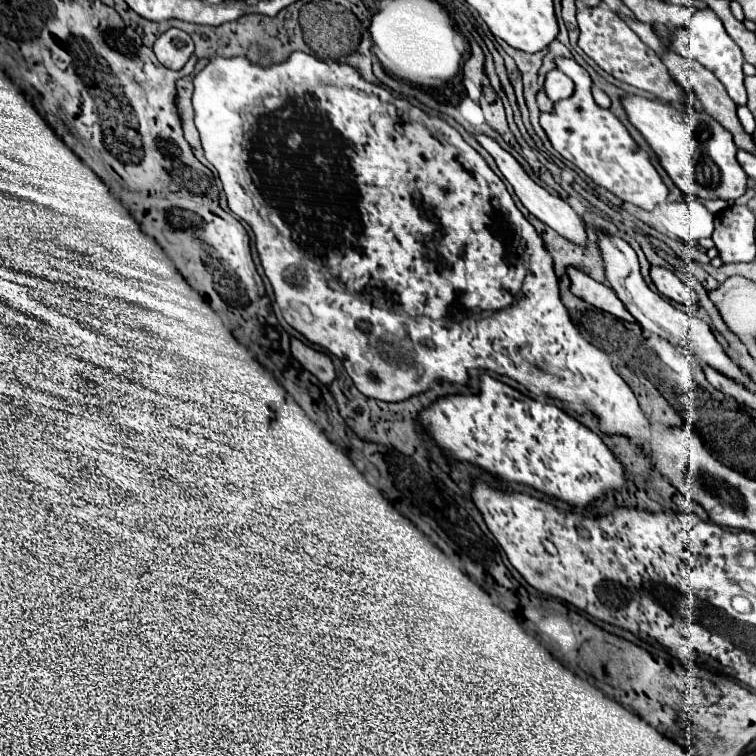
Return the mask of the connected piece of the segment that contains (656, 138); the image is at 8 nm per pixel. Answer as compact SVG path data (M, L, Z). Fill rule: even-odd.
M626 96L622 106L630 122L644 134L660 164L676 186L688 196L702 200L736 200L746 192L748 176L736 160L736 144L728 130L724 130L710 114L690 116L682 108L666 106L662 102L646 100L640 96Z

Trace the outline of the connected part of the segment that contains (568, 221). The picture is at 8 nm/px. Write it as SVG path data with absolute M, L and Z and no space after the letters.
M472 134L472 136L474 136L476 142L496 160L498 170L500 170L502 176L512 184L516 196L520 198L520 202L524 204L524 208L526 208L530 214L534 214L534 216L536 216L540 222L544 222L546 226L554 228L560 236L564 236L564 238L568 238L568 240L572 240L572 242L576 242L576 244L580 244L580 246L586 246L586 244L588 244L588 238L586 238L586 224L584 224L584 220L568 206L568 202L564 202L560 196L552 196L546 188L538 186L538 184L526 174L526 170L518 164L518 160L516 160L510 152L506 152L502 146L498 146L492 138L488 138L488 136L484 136L484 134Z

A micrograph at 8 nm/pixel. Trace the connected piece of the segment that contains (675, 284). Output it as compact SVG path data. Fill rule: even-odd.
M652 266L650 268L650 278L652 282L656 284L658 292L674 302L682 302L682 304L688 304L688 306L696 306L698 304L698 298L696 298L696 292L690 290L686 284L682 284L682 280L672 274L670 270L666 268L658 268L658 266Z

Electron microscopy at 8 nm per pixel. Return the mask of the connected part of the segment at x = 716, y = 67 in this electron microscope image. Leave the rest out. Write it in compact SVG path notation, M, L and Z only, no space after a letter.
M696 8L696 12L692 16L688 28L678 28L678 30L666 30L662 24L654 24L654 30L660 32L664 38L670 40L672 50L680 52L686 58L692 58L696 62L700 62L702 66L706 66L710 72L716 74L716 78L724 84L728 96L738 104L738 106L746 106L746 88L744 88L744 74L742 74L742 64L744 64L744 56L742 50L738 48L738 44L734 44L734 40L726 34L720 18L716 18L716 14L710 8Z

